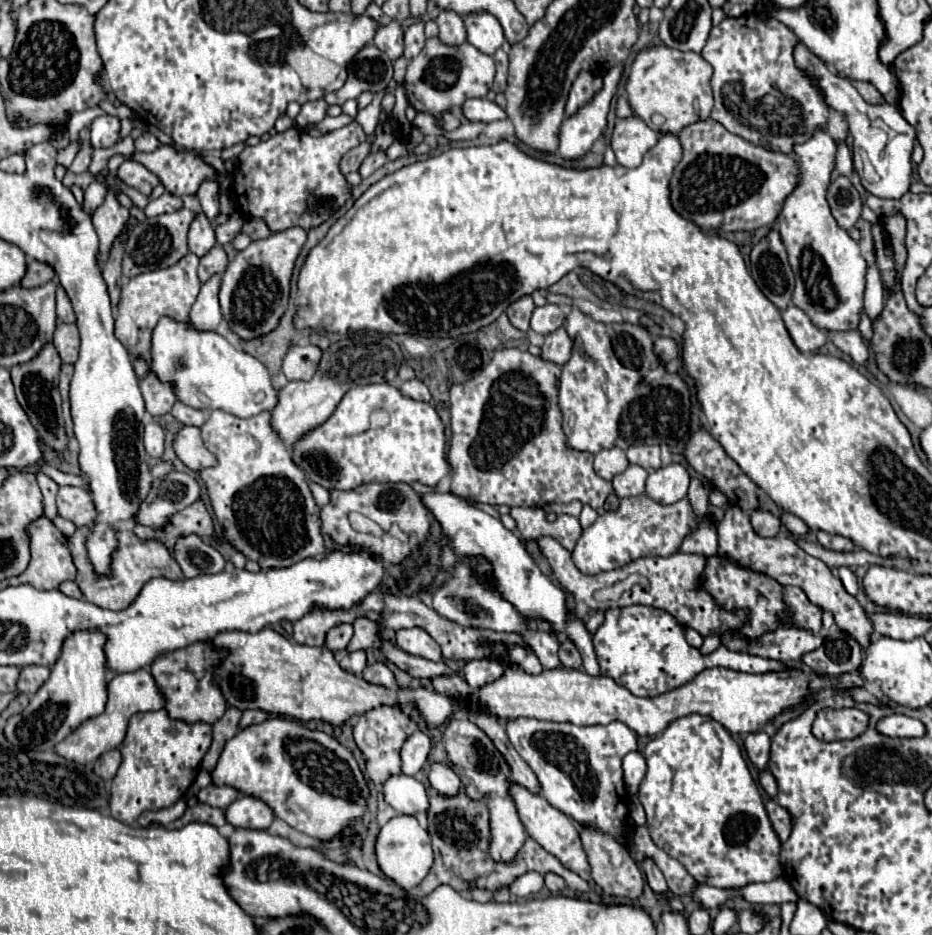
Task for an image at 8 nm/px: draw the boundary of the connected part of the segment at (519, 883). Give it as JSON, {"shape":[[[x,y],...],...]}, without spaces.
{"shape":[[[526,872],[522,876],[518,876],[514,880],[514,884],[510,884],[510,892],[518,898],[528,898],[530,894],[538,894],[544,886],[544,878],[538,872]]]}

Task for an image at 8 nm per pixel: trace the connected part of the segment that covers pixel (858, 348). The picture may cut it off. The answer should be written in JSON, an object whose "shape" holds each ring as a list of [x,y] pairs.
{"shape":[[[850,330],[850,332],[826,332],[830,336],[830,340],[844,352],[844,354],[850,354],[854,362],[858,364],[864,364],[870,356],[868,352],[868,346],[864,344],[862,336],[856,332],[856,330]]]}

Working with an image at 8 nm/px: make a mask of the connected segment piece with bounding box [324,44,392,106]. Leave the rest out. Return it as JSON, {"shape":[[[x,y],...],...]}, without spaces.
{"shape":[[[368,44],[350,62],[346,84],[336,92],[326,94],[324,100],[328,104],[342,106],[346,100],[358,98],[364,90],[372,92],[382,90],[390,82],[390,78],[392,78],[392,62],[374,44]]]}

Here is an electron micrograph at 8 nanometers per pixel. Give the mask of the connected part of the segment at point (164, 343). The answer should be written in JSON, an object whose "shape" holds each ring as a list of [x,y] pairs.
{"shape":[[[164,316],[152,332],[150,354],[150,370],[158,380],[174,384],[176,398],[190,408],[220,408],[238,418],[250,418],[272,410],[278,402],[278,392],[272,388],[272,378],[260,360],[234,348],[220,334],[198,330],[190,322],[176,322]]]}

